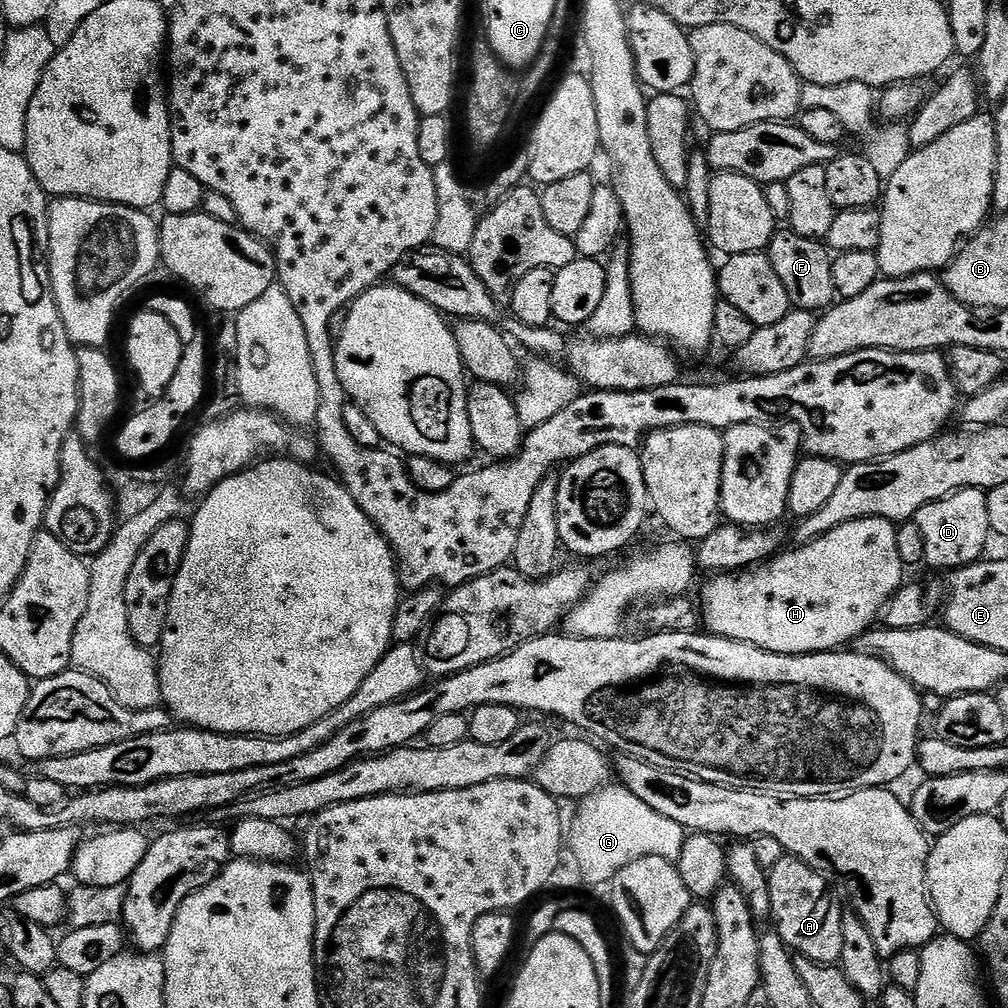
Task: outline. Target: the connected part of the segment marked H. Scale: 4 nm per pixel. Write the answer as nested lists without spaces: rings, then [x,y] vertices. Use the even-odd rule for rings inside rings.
[[[877,516],[851,520],[809,544],[789,547],[754,568],[708,578],[700,592],[698,612],[705,624],[703,627],[711,635],[753,644],[767,652],[787,656],[835,652],[859,640],[877,623],[882,606],[905,583],[904,572],[906,565],[898,558],[893,521]]]

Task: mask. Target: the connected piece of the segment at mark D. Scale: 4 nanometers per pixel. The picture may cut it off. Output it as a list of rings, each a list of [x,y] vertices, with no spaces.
[[[964,488],[960,492],[950,494],[946,498],[930,502],[926,506],[922,506],[922,510],[916,512],[914,523],[918,526],[918,530],[922,530],[922,539],[926,546],[924,564],[927,567],[955,570],[964,568],[967,564],[974,564],[985,555],[984,547],[988,544],[988,536],[990,537],[988,497],[985,489]]]

